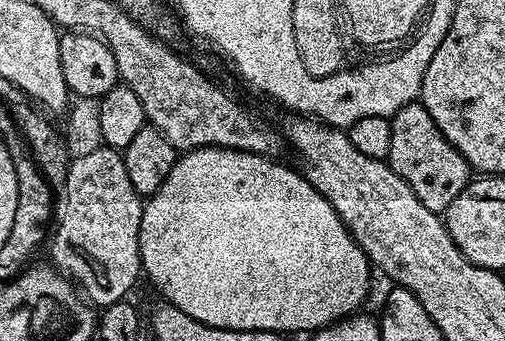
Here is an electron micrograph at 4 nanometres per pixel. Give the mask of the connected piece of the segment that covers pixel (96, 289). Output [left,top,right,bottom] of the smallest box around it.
[49,144,144,308]

